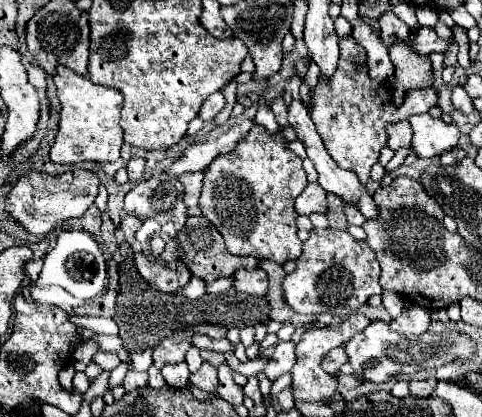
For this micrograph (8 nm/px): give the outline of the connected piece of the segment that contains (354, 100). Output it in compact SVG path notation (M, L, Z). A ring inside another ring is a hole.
M353 38L339 40L339 46L341 46L339 68L329 82L319 78L319 86L313 96L315 104L311 110L311 120L315 122L317 132L321 134L325 148L333 156L333 160L341 168L353 170L359 176L361 186L365 186L369 180L369 170L379 158L379 150L387 146L385 126L389 122L405 120L411 114L427 112L431 106L437 104L437 94L431 86L409 90L403 104L395 108L387 84L371 84L367 76L367 68L363 66L365 64L363 48ZM355 66L363 66L363 68L357 70Z

